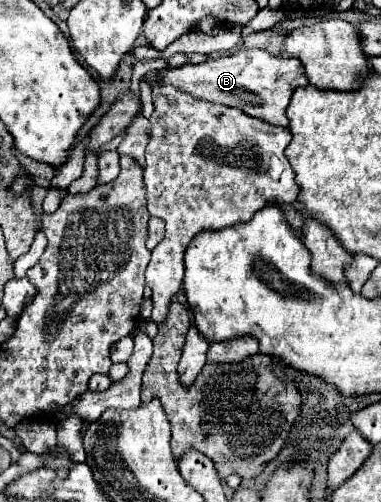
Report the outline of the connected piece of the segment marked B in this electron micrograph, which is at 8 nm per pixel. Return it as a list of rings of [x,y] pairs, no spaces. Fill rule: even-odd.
[[[239,49],[233,55],[221,55],[197,65],[167,67],[157,71],[157,81],[153,87],[171,85],[177,91],[189,93],[197,99],[207,99],[227,107],[237,107],[251,117],[265,119],[275,125],[287,127],[289,119],[285,109],[297,87],[307,85],[307,75],[299,59],[295,57],[277,57],[263,49]]]

